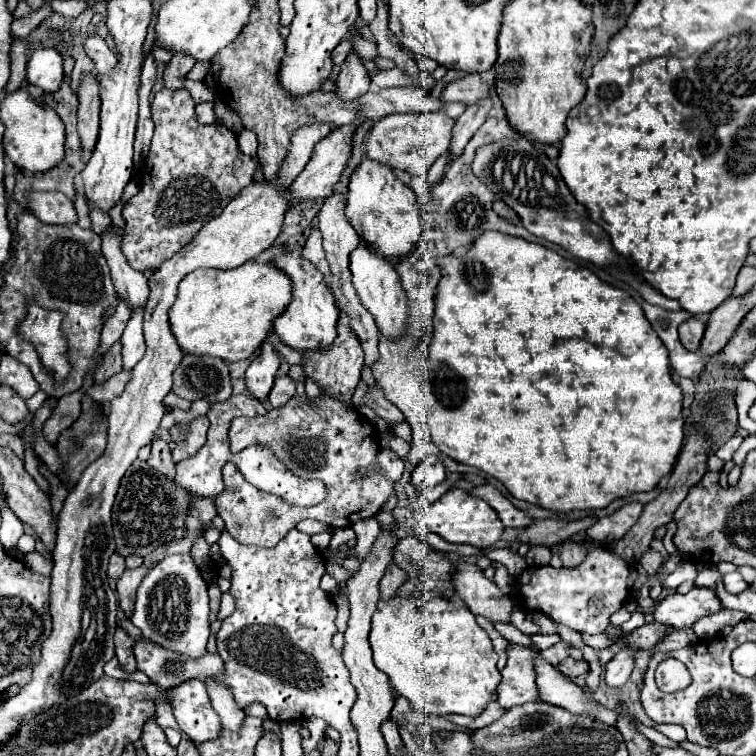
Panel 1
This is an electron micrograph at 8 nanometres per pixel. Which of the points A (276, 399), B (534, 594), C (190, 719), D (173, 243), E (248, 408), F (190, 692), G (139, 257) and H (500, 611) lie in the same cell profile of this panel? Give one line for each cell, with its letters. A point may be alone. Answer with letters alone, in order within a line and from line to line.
A
B
C F
D G
E
H

